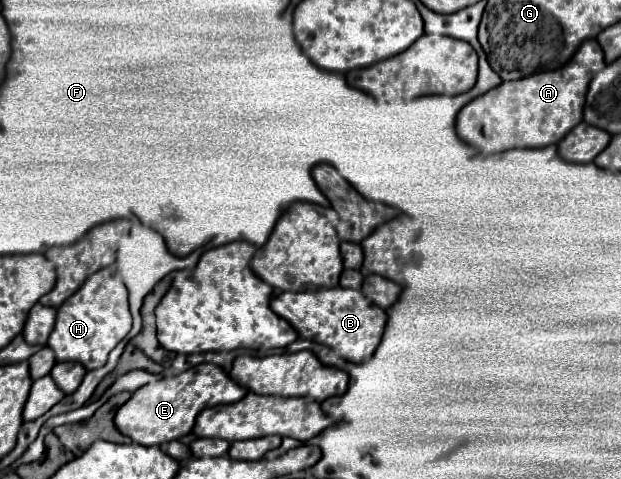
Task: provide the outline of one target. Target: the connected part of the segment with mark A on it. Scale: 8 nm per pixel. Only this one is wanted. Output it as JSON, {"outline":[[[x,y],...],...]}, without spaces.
{"outline":[[[595,39],[585,41],[571,63],[559,71],[537,73],[525,79],[507,81],[467,103],[455,123],[457,137],[483,155],[511,147],[547,147],[559,143],[583,117],[585,93],[591,77],[605,67],[603,51]]]}

